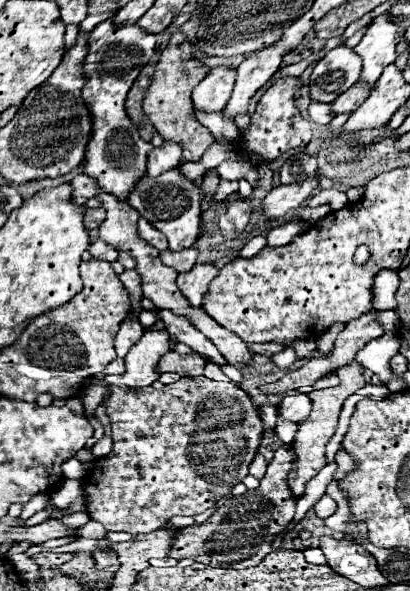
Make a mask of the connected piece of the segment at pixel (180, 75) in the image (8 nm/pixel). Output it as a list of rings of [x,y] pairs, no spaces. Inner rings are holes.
[[[173,34],[167,48],[163,50],[157,66],[155,66],[153,82],[145,94],[145,100],[143,100],[143,110],[151,118],[157,132],[165,140],[179,144],[183,150],[183,160],[189,160],[189,162],[199,162],[203,152],[215,142],[213,134],[195,118],[195,106],[191,100],[193,88],[207,76],[207,72],[209,72],[207,66],[193,60],[187,36]]]

